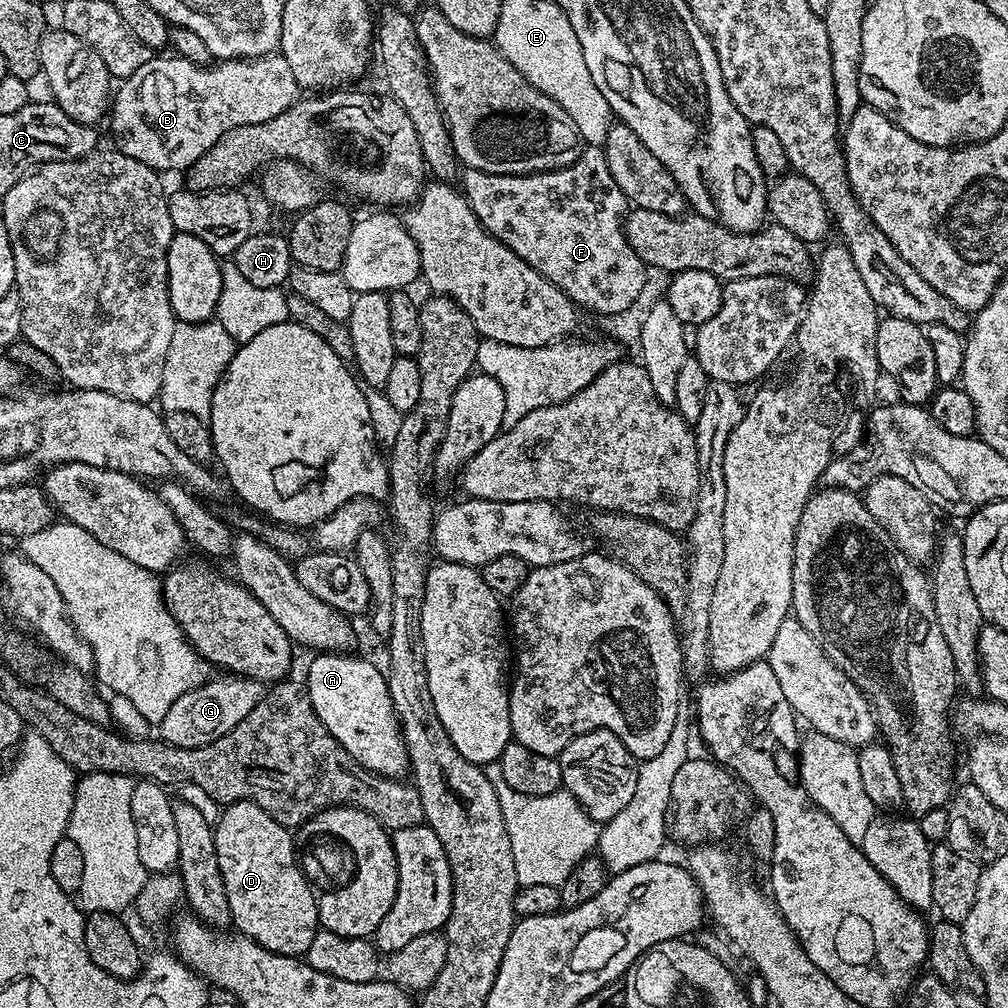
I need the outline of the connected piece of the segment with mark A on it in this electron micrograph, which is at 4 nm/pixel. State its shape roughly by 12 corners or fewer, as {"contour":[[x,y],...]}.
{"contour":[[316,654],[314,714],[363,768],[400,778],[408,747],[388,682],[353,654]]}

